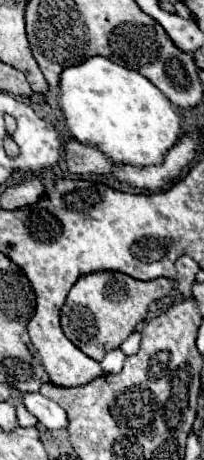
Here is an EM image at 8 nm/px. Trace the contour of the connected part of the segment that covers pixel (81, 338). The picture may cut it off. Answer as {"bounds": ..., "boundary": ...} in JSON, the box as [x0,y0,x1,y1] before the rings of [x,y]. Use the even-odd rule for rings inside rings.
{"bounds":[60,271,172,361],"boundary":[[[98,271],[82,275],[70,289],[60,311],[62,331],[82,353],[86,353],[94,361],[102,361],[108,351],[118,349],[120,343],[136,331],[136,325],[144,321],[148,313],[148,305],[156,299],[166,297],[170,291],[172,283],[164,277],[138,281],[118,271]]]}

